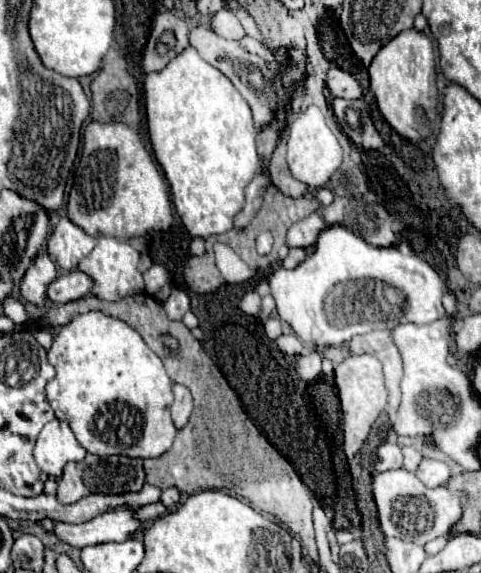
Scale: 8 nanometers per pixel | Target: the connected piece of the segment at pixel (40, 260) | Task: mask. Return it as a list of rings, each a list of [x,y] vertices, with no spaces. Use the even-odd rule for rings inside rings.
[[[47,253],[37,255],[21,281],[21,295],[37,307],[45,305],[47,287],[55,281],[55,277],[57,277],[57,267],[49,259],[49,255]]]

